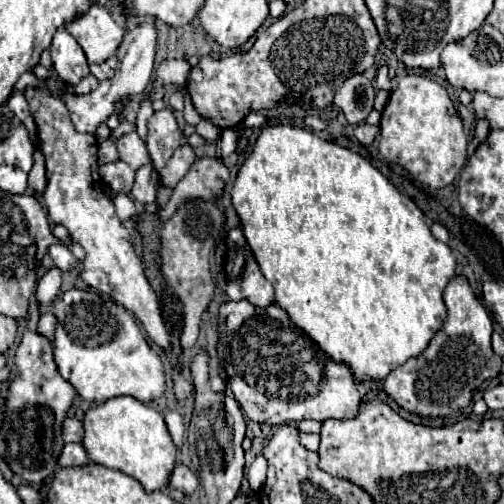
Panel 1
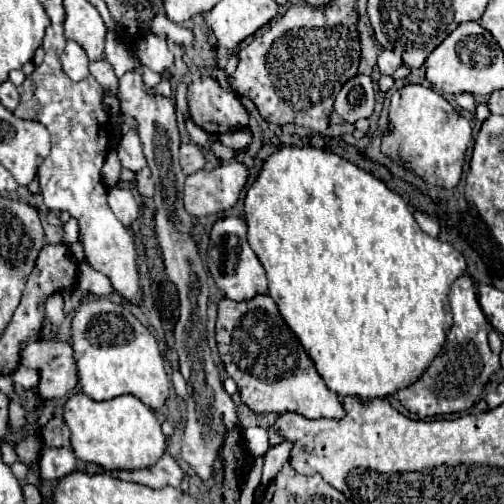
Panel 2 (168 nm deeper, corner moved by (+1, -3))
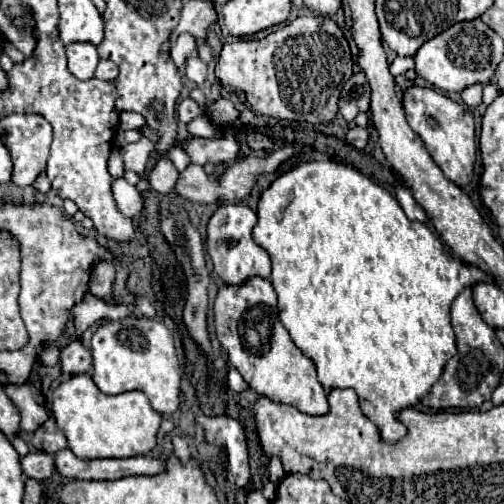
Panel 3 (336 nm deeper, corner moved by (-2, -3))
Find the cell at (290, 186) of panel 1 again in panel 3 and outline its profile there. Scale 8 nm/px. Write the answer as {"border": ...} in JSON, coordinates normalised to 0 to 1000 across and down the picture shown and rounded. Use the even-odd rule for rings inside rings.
{"border":[[[601,319],[601,323],[593,323],[589,331],[581,331],[565,347],[550,351],[538,363],[538,371],[530,379],[522,379],[514,407],[510,407],[510,431],[514,431],[514,438],[502,454],[502,474],[510,486],[518,486],[534,502],[538,522],[542,522],[534,558],[542,562],[546,581],[550,581],[554,633],[558,633],[562,649],[573,657],[585,685],[593,685],[601,692],[601,700],[609,700],[625,716],[633,760],[645,772],[665,772],[665,768],[704,772],[704,780],[712,788],[716,815],[748,843],[756,875],[768,875],[768,879],[796,875],[808,863],[808,847],[792,835],[792,819],[808,808],[827,804],[851,780],[851,772],[871,756],[883,720],[907,700],[903,661],[899,661],[899,649],[891,637],[899,593],[923,569],[942,565],[950,558],[974,562],[978,554],[946,530],[923,530],[911,518],[911,510],[895,506],[891,490],[847,446],[812,438],[808,427],[800,423],[796,407],[788,403],[788,395],[776,383],[768,383],[760,371],[744,367],[732,351],[724,351],[720,343],[712,343],[708,335],[700,335],[692,327],[677,327],[677,323],[661,323],[661,319]]]}

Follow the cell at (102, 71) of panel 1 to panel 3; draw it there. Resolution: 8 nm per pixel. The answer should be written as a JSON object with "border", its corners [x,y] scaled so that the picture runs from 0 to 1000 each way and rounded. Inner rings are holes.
{"border":[[[200,117],[196,129],[192,129],[192,141],[188,141],[188,153],[204,157],[204,161],[228,161],[232,145],[236,145],[236,133],[224,121]]]}

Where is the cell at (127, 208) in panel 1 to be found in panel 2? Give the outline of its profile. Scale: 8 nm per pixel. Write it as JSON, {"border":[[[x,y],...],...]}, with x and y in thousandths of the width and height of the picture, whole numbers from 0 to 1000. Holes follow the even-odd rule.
{"border":[[[230,371],[230,375],[218,375],[214,379],[214,403],[218,403],[218,415],[222,423],[234,431],[234,438],[242,446],[258,446],[274,423],[278,423],[278,411],[266,395],[266,387],[254,379],[254,375],[242,375],[242,371]]]}

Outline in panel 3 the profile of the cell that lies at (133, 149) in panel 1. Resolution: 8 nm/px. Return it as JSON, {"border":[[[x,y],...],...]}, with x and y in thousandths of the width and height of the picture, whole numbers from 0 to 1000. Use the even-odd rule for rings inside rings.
{"border":[[[280,272],[280,280],[272,280],[272,284],[244,288],[236,300],[240,300],[240,312],[244,312],[248,335],[260,335],[272,347],[284,347],[288,343],[288,331],[292,331],[296,304],[304,300],[304,292],[308,288],[292,272]]]}

